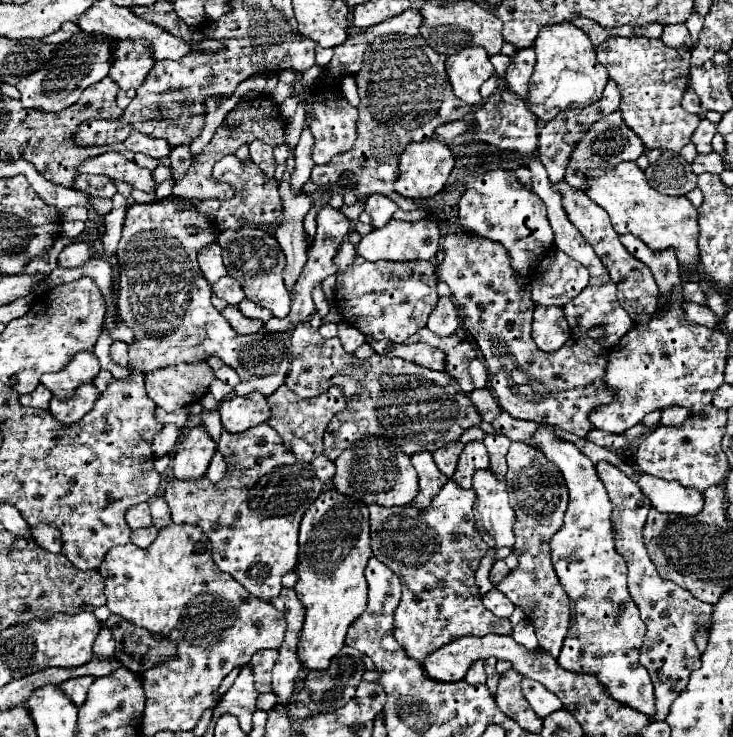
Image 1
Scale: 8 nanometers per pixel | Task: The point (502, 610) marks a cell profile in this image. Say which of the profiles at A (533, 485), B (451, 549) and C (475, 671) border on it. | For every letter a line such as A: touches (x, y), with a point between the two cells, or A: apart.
A: touches (505, 596)
B: touches (490, 610)
C: apart

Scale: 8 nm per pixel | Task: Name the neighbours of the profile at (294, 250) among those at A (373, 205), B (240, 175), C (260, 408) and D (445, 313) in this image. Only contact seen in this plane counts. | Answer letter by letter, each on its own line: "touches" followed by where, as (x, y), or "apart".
A: apart
B: touches (282, 205)
C: apart
D: apart

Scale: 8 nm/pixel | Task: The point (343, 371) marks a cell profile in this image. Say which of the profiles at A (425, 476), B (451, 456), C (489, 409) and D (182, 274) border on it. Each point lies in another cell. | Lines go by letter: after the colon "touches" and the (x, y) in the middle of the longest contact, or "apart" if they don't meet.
A: touches (421, 451)
B: touches (445, 445)
C: touches (475, 407)
D: touches (290, 358)

